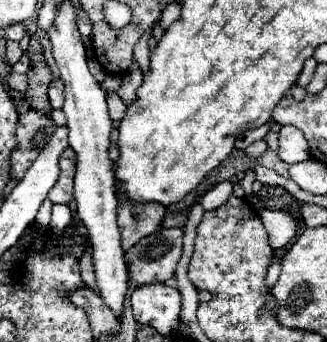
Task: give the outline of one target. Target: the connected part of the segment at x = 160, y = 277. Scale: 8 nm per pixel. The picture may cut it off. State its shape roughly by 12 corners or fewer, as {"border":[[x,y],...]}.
{"border":[[162,229],[126,253],[136,285],[174,277],[182,229]]}

